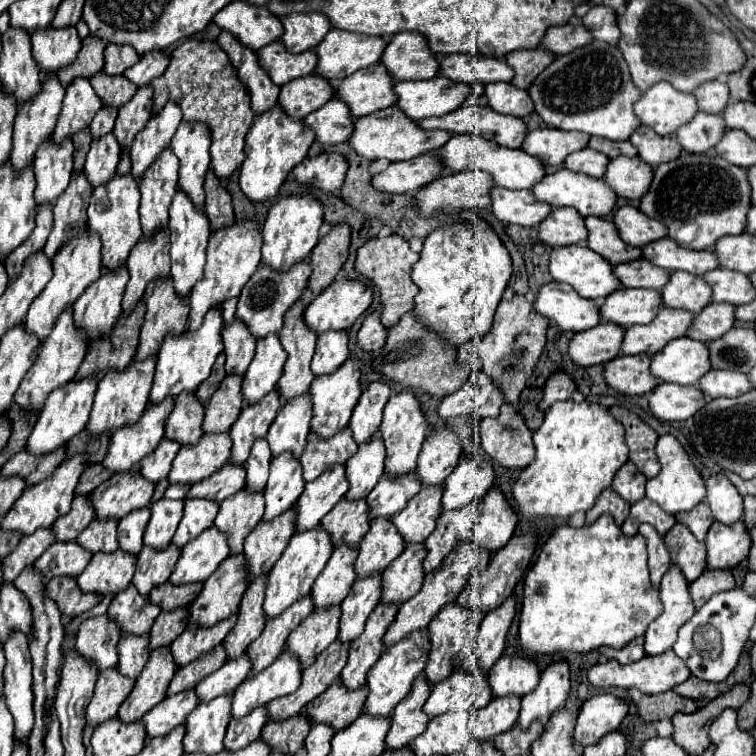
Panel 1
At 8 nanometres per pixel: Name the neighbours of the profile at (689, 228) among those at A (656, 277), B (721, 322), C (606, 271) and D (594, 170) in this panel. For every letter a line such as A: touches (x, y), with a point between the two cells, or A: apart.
A: apart
B: apart
C: apart
D: apart

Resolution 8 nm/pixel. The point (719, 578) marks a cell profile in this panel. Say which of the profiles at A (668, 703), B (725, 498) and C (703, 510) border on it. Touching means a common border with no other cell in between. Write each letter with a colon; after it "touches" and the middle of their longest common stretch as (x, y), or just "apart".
A: apart
B: apart
C: apart

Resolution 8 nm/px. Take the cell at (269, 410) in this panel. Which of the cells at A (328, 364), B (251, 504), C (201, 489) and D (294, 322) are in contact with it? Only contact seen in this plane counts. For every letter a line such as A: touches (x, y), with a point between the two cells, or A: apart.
A: apart
B: apart
C: touches (236, 462)
D: touches (279, 394)

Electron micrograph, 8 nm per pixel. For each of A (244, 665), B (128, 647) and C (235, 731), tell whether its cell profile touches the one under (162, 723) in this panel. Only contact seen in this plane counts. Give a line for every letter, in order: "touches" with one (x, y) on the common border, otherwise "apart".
A: touches (197, 695)
B: apart
C: apart

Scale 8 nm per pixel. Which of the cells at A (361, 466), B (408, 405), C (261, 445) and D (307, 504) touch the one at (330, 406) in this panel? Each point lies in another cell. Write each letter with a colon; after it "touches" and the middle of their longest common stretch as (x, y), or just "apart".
A: apart
B: apart
C: apart
D: apart

